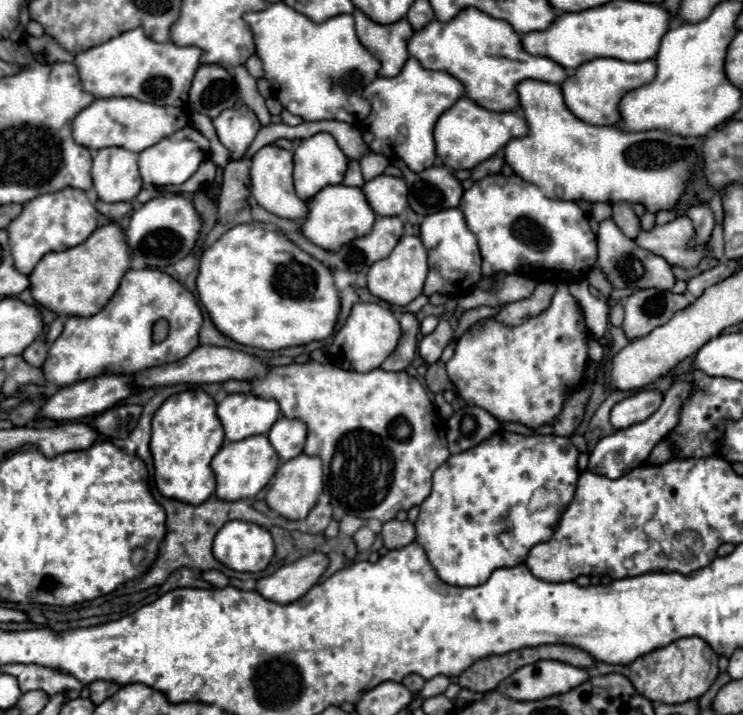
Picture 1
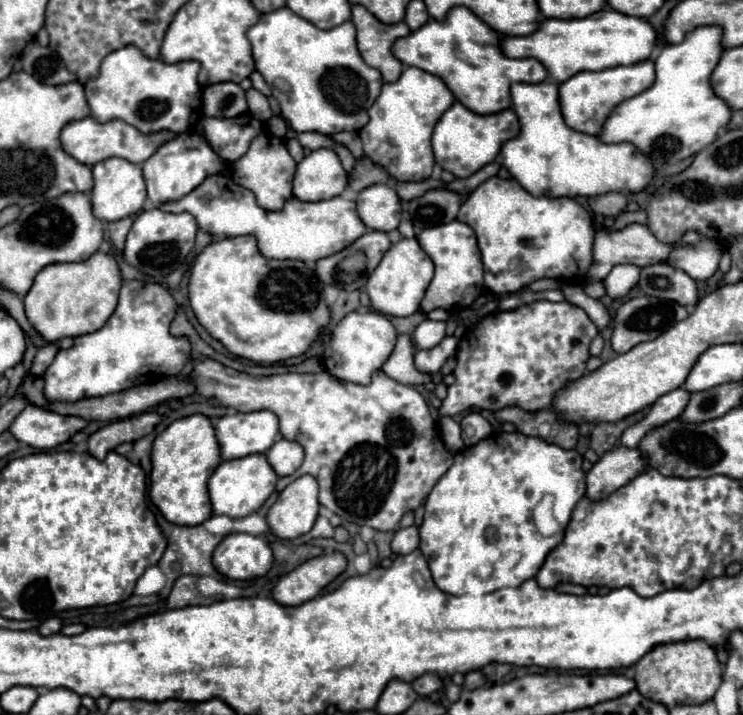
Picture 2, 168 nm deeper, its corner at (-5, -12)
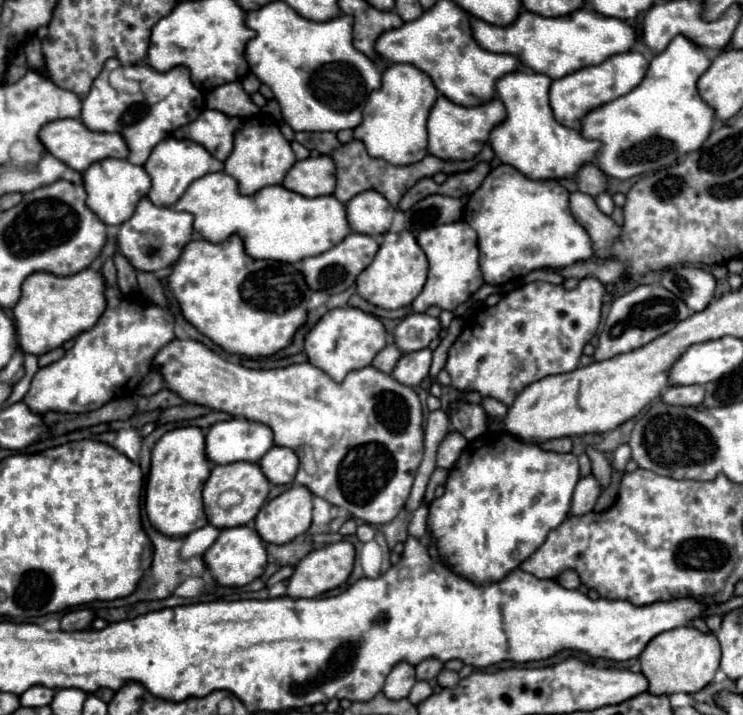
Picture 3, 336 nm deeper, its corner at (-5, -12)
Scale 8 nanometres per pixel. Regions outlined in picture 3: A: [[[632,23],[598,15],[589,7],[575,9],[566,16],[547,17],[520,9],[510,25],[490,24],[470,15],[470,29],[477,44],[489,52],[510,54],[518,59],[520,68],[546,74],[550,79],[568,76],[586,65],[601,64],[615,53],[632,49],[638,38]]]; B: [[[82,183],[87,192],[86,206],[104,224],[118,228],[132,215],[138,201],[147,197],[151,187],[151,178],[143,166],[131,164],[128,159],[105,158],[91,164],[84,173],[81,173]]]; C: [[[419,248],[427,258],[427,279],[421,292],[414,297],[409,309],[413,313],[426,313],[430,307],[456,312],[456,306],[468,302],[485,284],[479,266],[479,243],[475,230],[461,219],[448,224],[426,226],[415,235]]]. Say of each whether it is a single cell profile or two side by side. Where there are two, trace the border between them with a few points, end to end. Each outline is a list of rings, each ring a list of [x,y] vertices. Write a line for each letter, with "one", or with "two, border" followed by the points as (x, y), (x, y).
A: one
B: one
C: one

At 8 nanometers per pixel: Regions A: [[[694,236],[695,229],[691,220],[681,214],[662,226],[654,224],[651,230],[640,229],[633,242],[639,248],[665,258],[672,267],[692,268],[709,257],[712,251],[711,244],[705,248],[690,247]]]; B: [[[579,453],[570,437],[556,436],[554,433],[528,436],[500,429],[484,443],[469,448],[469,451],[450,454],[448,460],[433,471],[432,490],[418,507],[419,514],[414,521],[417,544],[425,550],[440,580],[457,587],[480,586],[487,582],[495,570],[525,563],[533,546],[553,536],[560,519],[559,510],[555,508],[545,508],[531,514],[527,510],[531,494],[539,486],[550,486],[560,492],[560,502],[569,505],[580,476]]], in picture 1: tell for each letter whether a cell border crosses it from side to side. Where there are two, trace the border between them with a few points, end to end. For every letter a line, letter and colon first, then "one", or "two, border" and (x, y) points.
A: one
B: one

